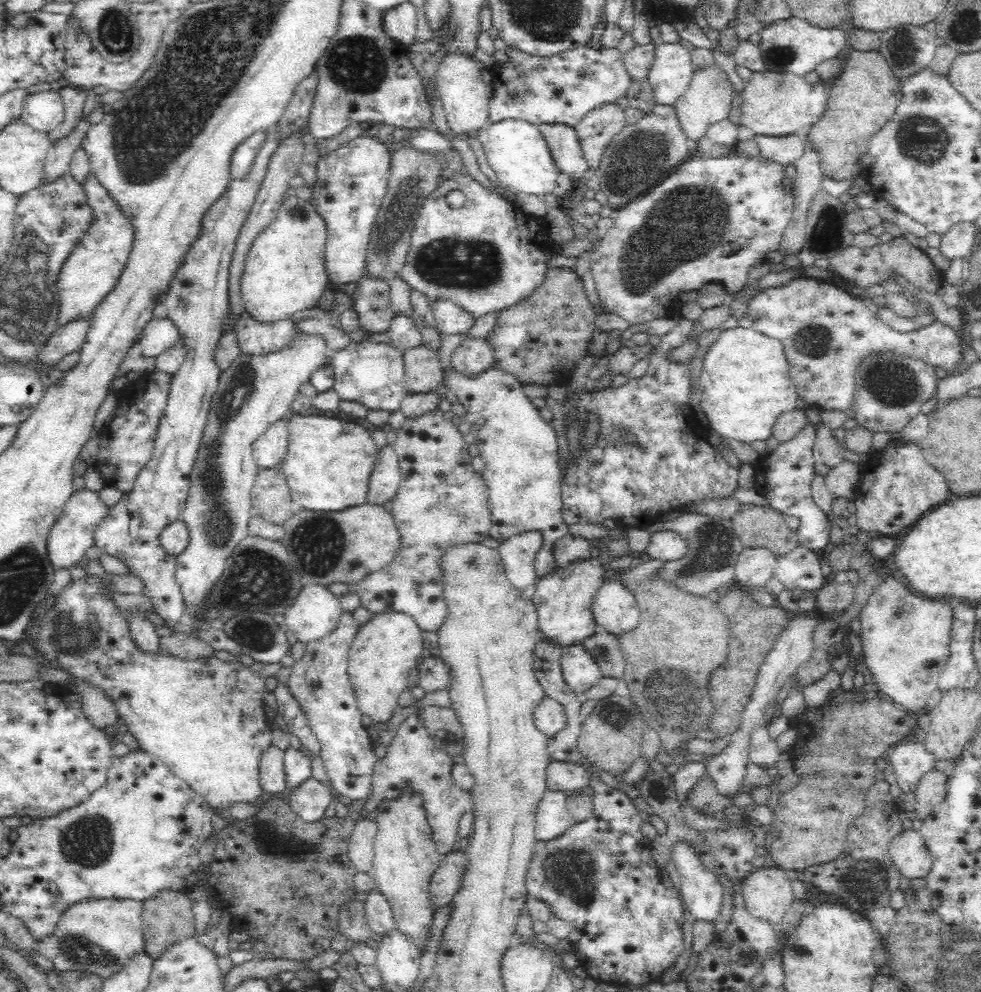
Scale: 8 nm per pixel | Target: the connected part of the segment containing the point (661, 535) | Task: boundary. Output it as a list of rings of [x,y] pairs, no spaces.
[[[661,530],[651,533],[644,558],[670,562],[681,559],[688,553],[688,543],[675,530]]]

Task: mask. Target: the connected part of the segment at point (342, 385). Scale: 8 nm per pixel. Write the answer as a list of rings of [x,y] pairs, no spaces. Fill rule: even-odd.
[[[348,342],[338,351],[332,351],[330,356],[330,368],[334,373],[333,388],[340,400],[354,400],[364,404],[370,410],[388,410],[396,412],[400,408],[402,399],[409,392],[404,380],[404,356],[403,352],[388,343]]]

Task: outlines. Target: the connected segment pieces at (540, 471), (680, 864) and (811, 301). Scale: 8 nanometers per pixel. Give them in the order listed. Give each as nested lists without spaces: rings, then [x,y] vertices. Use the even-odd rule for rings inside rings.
[[[451,365],[444,374],[447,394],[454,394],[458,402],[466,408],[466,414],[476,413],[482,426],[476,437],[476,446],[482,456],[485,467],[481,474],[486,487],[486,503],[490,511],[489,536],[500,542],[520,532],[539,530],[543,534],[543,545],[536,553],[534,560],[535,576],[542,580],[552,576],[558,569],[558,563],[554,560],[554,542],[568,534],[568,524],[562,516],[563,500],[561,498],[561,487],[563,484],[558,456],[558,436],[552,427],[552,422],[545,422],[540,417],[538,408],[532,405],[531,399],[526,396],[522,384],[515,374],[506,372],[501,368],[490,366],[480,374],[466,376],[455,371]]]
[[[678,842],[670,851],[671,860],[681,878],[682,897],[694,918],[714,923],[721,911],[724,885],[706,870],[689,846]]]
[[[818,278],[794,279],[785,285],[760,289],[753,297],[747,298],[744,305],[747,308],[745,316],[753,322],[752,328],[770,338],[778,339],[784,345],[789,374],[794,381],[798,398],[804,400],[808,406],[818,406],[824,410],[844,412],[851,408],[855,388],[854,370],[870,354],[882,352],[908,355],[934,366],[942,366],[948,372],[952,372],[964,356],[962,336],[958,330],[935,320],[923,327],[911,325],[905,332],[895,331],[878,320],[875,309],[870,304],[839,286]]]

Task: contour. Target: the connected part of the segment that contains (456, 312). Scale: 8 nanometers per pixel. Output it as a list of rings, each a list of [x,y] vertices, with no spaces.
[[[435,300],[429,306],[434,313],[433,327],[440,334],[461,334],[463,337],[474,324],[475,318],[461,306],[449,300]]]

